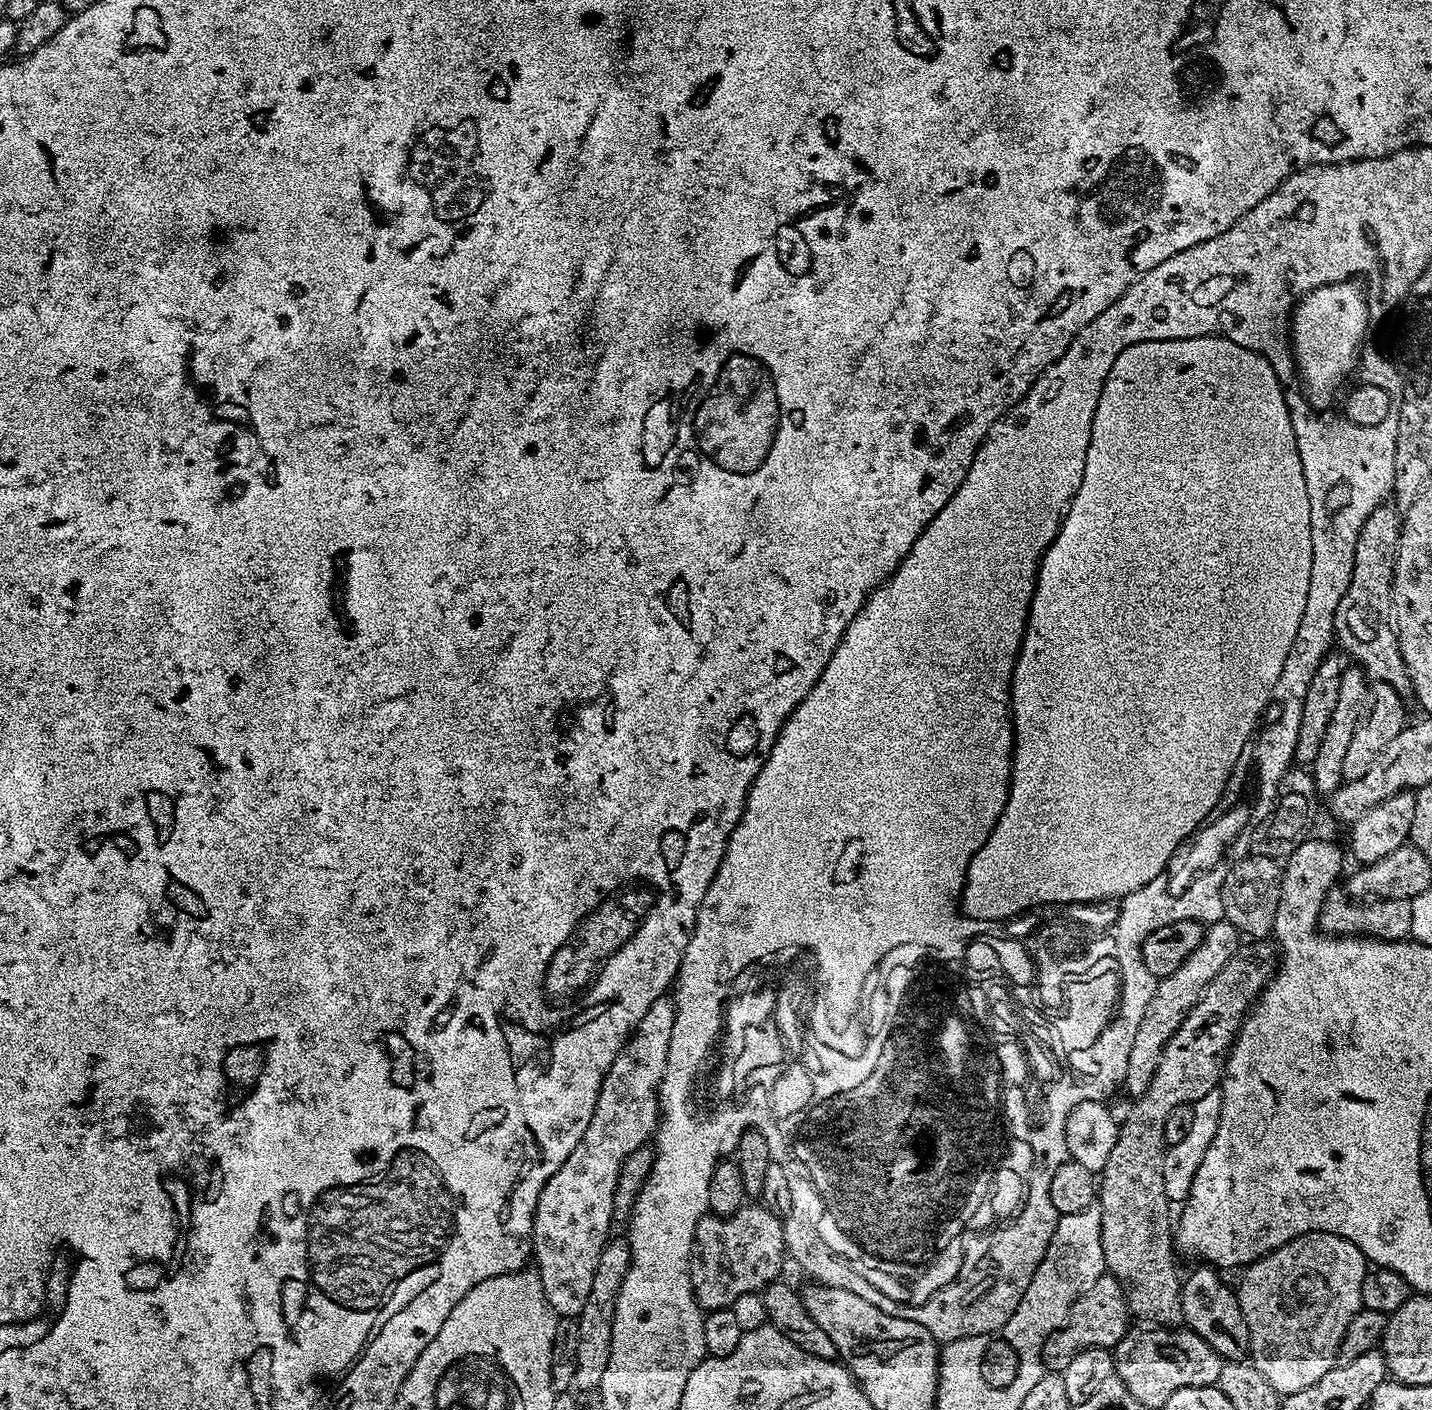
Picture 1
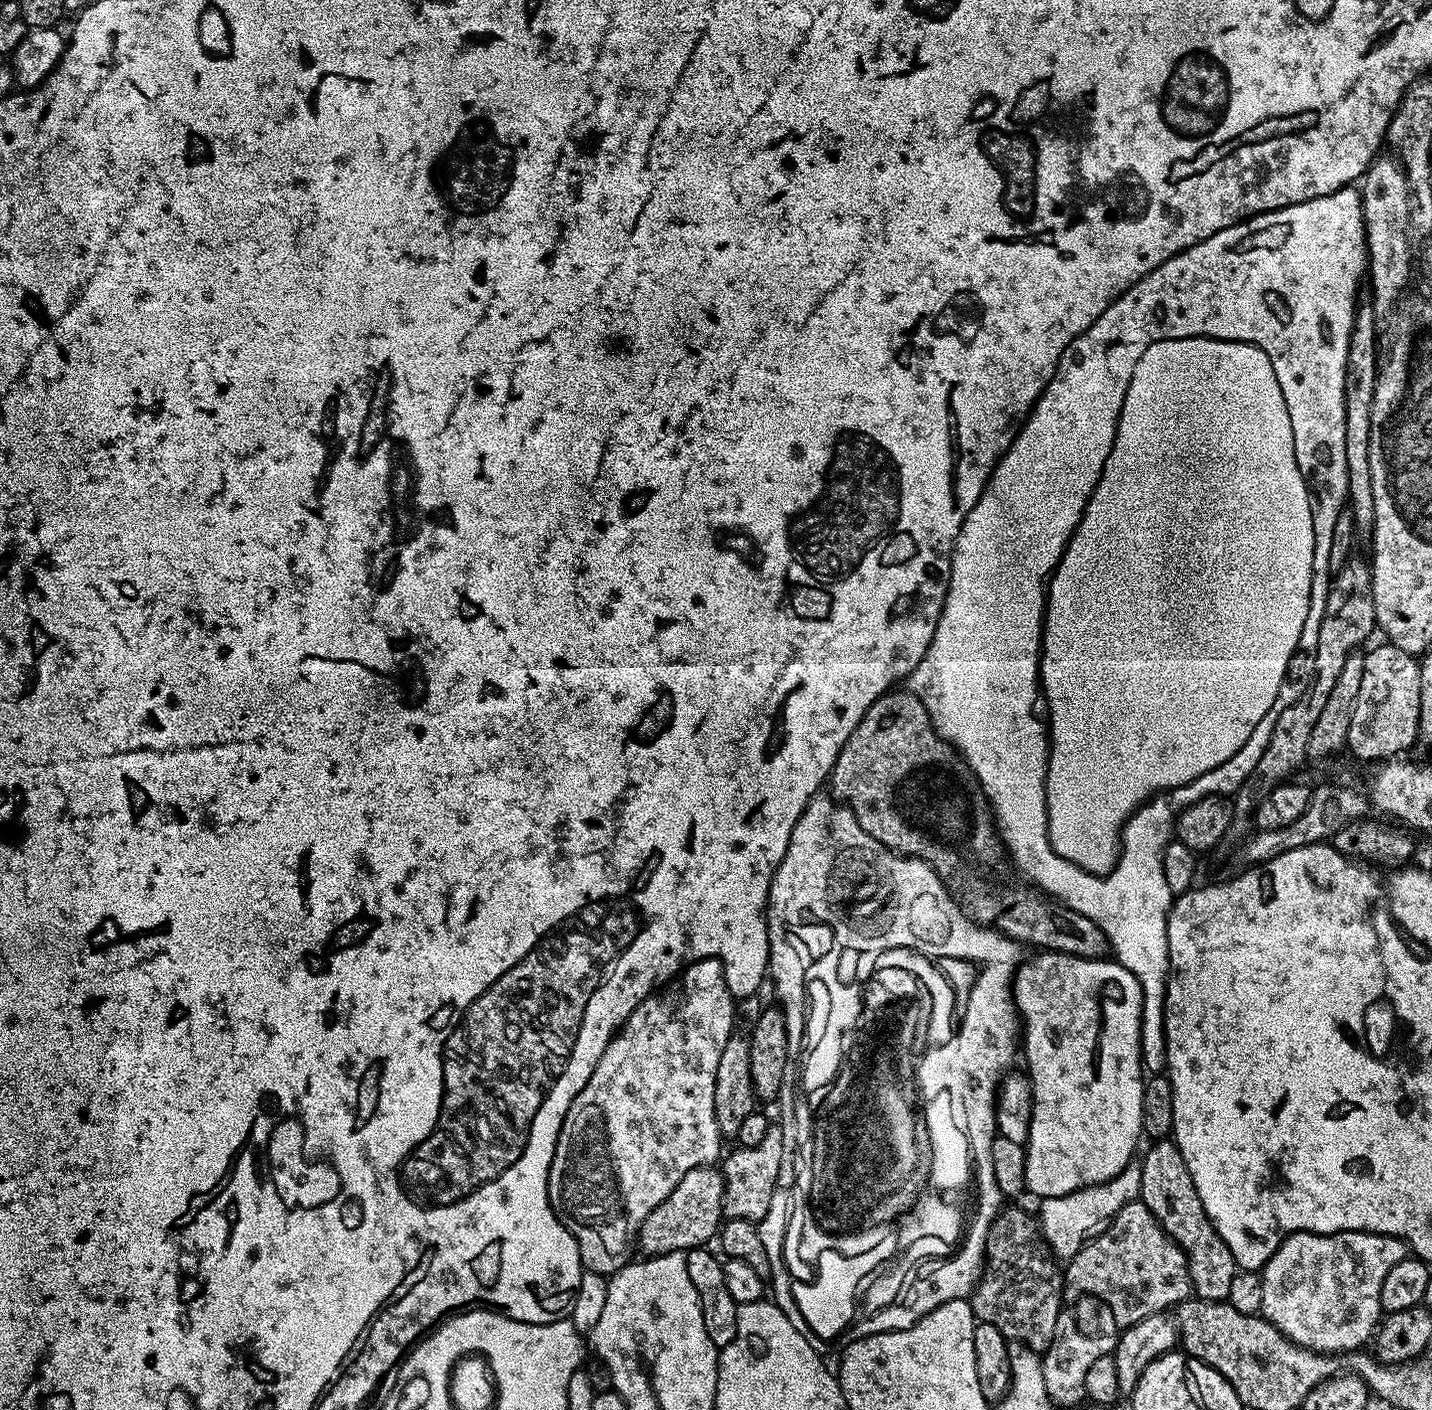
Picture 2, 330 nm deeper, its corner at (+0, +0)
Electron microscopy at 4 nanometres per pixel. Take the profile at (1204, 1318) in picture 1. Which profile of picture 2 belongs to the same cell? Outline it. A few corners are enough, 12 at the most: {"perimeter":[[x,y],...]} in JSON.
{"perimeter":[[1176,1143],[1147,1146],[1140,1203],[1183,1250],[1195,1299],[1227,1301],[1236,1259]]}

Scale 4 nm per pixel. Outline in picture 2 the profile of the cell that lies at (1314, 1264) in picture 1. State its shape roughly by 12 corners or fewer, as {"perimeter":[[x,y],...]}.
{"perimeter":[[1377,1232],[1285,1235],[1260,1308],[1299,1348],[1355,1352],[1410,1249]]}

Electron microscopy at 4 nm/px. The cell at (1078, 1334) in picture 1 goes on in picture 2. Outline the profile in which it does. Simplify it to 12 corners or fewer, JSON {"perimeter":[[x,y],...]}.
{"perimeter":[[1139,1199],[1062,1272],[1121,1329],[1192,1295],[1183,1250]]}

